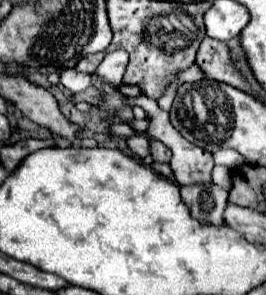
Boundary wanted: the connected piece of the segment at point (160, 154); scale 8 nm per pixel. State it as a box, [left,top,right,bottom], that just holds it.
[151,141,171,163]

